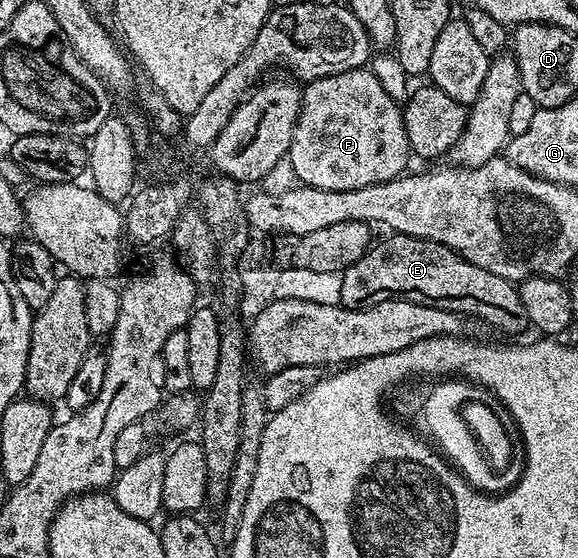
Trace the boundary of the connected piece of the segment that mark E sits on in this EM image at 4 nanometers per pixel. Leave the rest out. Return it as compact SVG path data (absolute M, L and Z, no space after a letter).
M404 233L387 235L384 241L376 245L374 242L357 263L343 270L342 278L340 302L344 309L361 309L395 298L462 313L467 319L476 317L503 333L523 333L532 328L516 282L501 279L501 275L469 263L449 247L420 237Z

